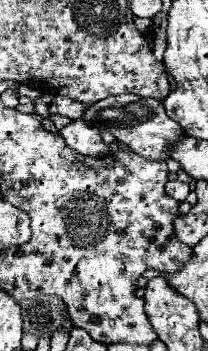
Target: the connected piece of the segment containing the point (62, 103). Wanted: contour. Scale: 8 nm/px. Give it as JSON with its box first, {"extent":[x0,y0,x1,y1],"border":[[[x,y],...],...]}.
{"extent":[49,96,89,120],"border":[[[55,96],[55,102],[49,106],[51,114],[63,114],[63,116],[69,116],[71,120],[77,120],[85,114],[89,106],[83,104],[83,102],[77,102],[69,96]]]}

